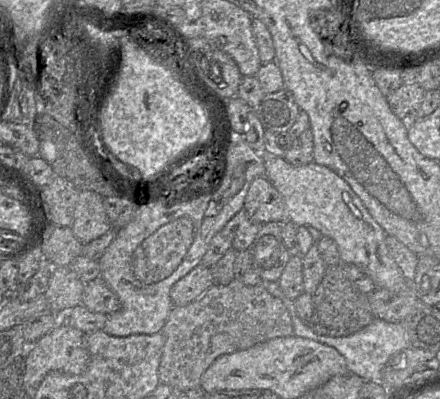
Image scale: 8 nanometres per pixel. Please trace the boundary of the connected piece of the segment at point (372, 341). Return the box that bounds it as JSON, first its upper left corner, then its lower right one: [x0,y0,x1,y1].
[260,281,408,382]

